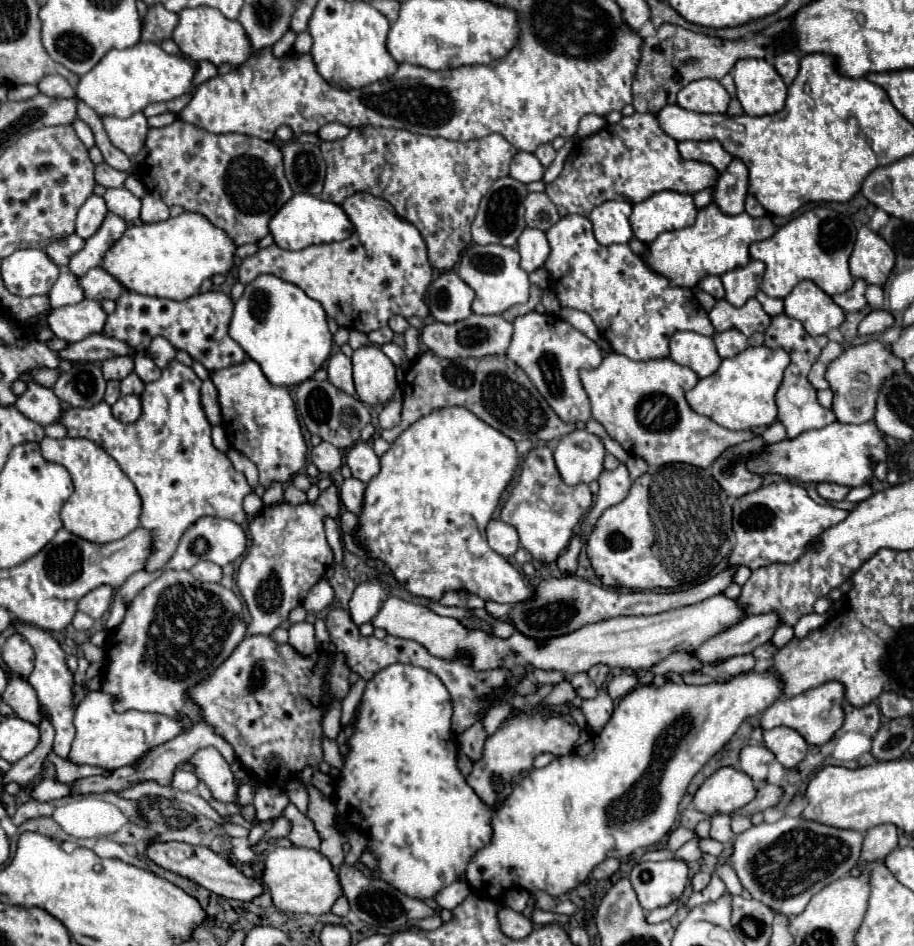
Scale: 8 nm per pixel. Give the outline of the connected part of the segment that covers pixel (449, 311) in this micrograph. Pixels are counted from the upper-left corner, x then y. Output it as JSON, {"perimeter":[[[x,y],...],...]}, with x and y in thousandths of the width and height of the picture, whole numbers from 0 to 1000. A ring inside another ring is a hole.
{"perimeter":[[[498,285],[485,288],[467,307],[467,323],[478,340],[496,342],[515,332],[520,309],[500,292]]]}

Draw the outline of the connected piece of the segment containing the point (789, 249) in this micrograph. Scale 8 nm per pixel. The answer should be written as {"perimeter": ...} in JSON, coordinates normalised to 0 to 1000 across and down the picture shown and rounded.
{"perimeter":[[[889,220],[870,228],[865,235],[854,239],[848,249],[826,256],[819,262],[822,273],[837,279],[833,307],[846,315],[859,315],[876,296],[892,298],[907,313],[929,307],[933,302],[933,294],[927,277],[933,266],[935,247],[938,243],[933,235],[907,220]]]}

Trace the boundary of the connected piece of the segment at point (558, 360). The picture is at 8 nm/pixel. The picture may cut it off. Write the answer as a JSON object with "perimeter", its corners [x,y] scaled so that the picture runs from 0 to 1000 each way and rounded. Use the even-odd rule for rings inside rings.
{"perimeter":[[[579,330],[574,334],[563,336],[561,347],[563,351],[555,368],[555,378],[574,391],[574,395],[588,408],[590,416],[598,423],[598,427],[607,433],[607,438],[616,446],[620,448],[642,446],[647,442],[647,429],[644,429],[644,419],[636,408],[633,391],[653,389],[658,385],[660,376],[655,366],[649,359],[644,359],[640,353],[623,345],[620,340],[607,338],[603,342],[598,340],[596,332],[588,332],[588,330]]]}

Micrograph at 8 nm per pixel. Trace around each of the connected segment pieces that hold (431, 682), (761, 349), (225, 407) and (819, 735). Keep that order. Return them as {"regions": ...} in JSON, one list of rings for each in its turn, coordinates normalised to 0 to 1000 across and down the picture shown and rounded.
{"regions":[[[[428,702],[421,708],[412,710],[399,725],[397,738],[395,738],[395,744],[393,744],[391,770],[388,770],[386,782],[382,782],[384,795],[375,805],[377,812],[373,816],[371,827],[367,829],[367,852],[369,852],[371,869],[399,877],[404,882],[406,901],[415,907],[417,930],[430,934],[437,943],[443,943],[445,947],[452,947],[452,949],[458,949],[458,951],[474,949],[474,943],[478,943],[478,939],[487,939],[487,934],[500,932],[502,926],[509,924],[511,913],[518,907],[518,903],[522,899],[526,899],[531,892],[535,892],[535,888],[537,888],[535,867],[539,863],[539,856],[533,850],[526,850],[526,846],[522,846],[522,841],[518,841],[518,835],[509,829],[509,822],[500,814],[500,780],[493,774],[493,755],[496,755],[493,734],[489,732],[487,723],[476,712],[472,712],[469,708],[456,706],[456,704],[450,704],[450,702]]],[[[819,366],[806,376],[793,378],[787,391],[774,400],[767,400],[765,406],[749,416],[749,421],[763,438],[774,440],[798,455],[824,455],[844,450],[850,444],[848,416],[857,404],[857,393],[863,383],[865,378],[857,368],[844,370],[839,366]]],[[[270,378],[259,387],[235,391],[231,402],[240,414],[242,450],[253,474],[268,480],[283,497],[283,512],[294,516],[299,510],[316,510],[334,493],[334,463],[325,444],[325,433],[312,408],[296,406],[286,387]]],[[[905,721],[898,723],[894,727],[887,727],[879,734],[872,734],[868,738],[859,738],[854,736],[852,740],[848,740],[833,757],[833,772],[844,772],[850,767],[861,767],[872,772],[883,786],[892,786],[898,789],[903,784],[907,784],[911,780],[911,776],[920,770],[922,765],[922,723],[918,721]]]]}

